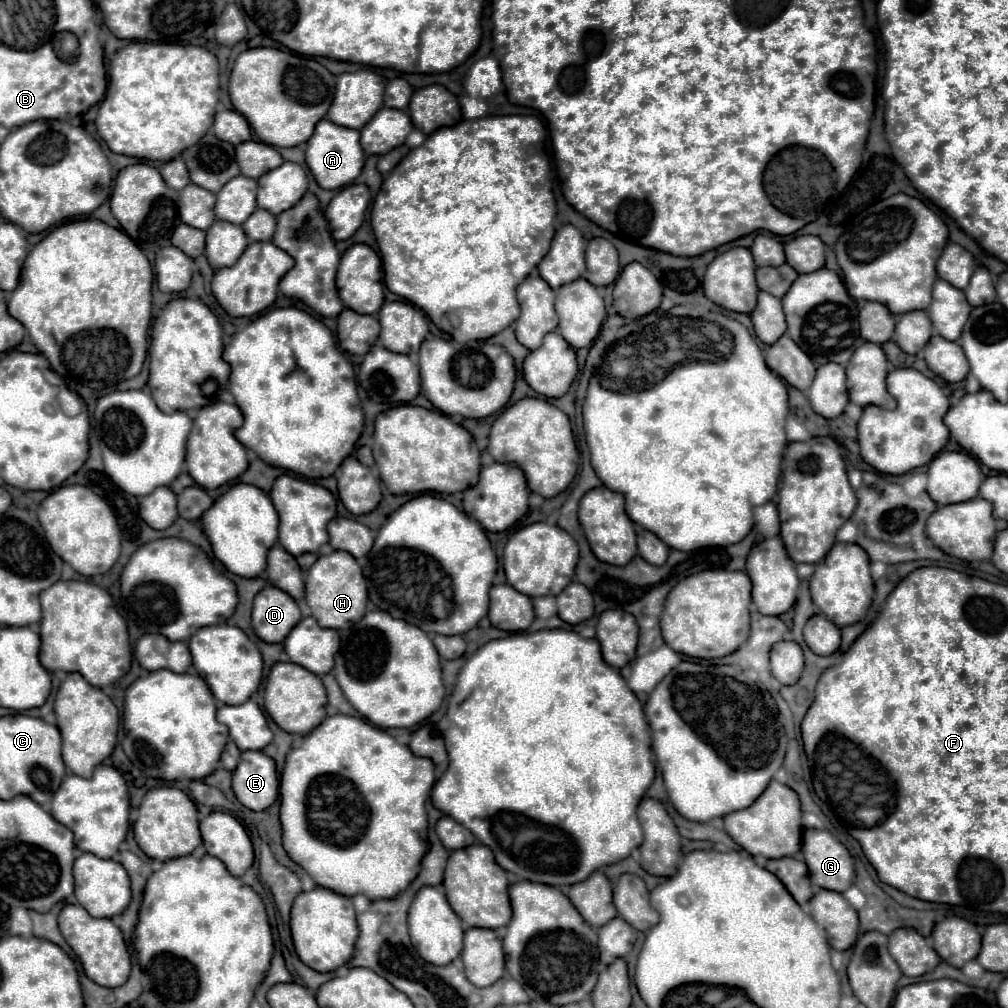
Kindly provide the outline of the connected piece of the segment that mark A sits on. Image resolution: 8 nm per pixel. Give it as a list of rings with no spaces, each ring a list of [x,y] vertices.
[[[320,120],[312,138],[306,142],[306,164],[314,174],[316,182],[326,190],[336,190],[352,184],[364,166],[364,152],[360,148],[360,132],[352,128],[342,128],[330,120]]]

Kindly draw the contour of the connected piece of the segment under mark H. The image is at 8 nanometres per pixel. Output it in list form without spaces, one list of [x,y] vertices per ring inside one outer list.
[[[334,550],[328,556],[320,556],[306,576],[306,604],[312,610],[312,616],[322,624],[322,628],[350,628],[358,620],[362,620],[366,612],[366,582],[362,576],[362,568],[348,552]]]

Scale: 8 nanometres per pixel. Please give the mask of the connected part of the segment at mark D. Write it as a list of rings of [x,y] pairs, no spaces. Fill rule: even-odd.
[[[268,586],[254,598],[252,628],[260,640],[276,644],[284,642],[290,630],[298,624],[300,610],[292,596],[286,596],[280,588]]]

